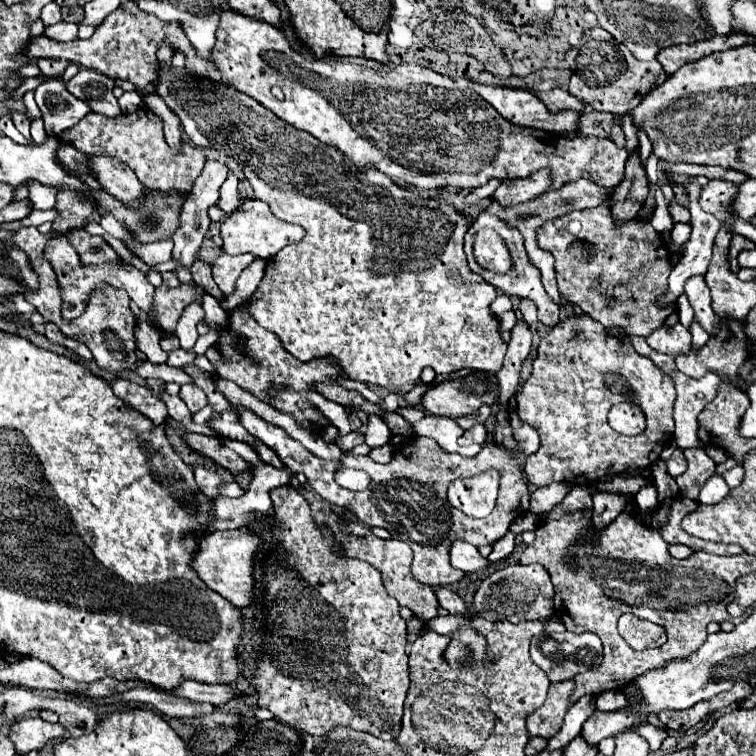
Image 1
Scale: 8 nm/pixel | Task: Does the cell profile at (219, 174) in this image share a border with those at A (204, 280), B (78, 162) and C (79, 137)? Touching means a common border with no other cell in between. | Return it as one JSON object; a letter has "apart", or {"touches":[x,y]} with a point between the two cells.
{"A":{"touches":[193,261]},"B":"apart","C":{"touches":[198,176]}}

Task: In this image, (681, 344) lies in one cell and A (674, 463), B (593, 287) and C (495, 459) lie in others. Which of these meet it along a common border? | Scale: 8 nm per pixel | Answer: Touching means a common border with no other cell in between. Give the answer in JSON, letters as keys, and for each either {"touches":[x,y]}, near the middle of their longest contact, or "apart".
{"A":"apart","B":{"touches":[654,330]},"C":"apart"}

